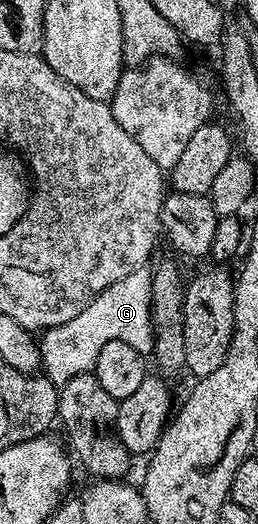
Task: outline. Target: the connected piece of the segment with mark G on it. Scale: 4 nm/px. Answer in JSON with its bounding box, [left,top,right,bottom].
[38,267,153,386]

